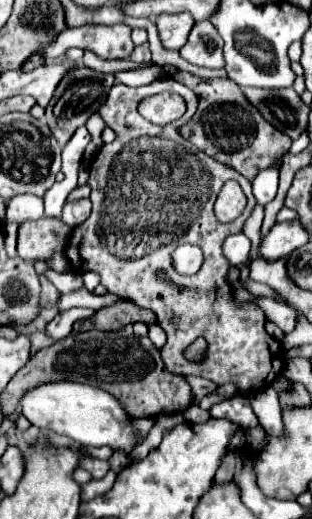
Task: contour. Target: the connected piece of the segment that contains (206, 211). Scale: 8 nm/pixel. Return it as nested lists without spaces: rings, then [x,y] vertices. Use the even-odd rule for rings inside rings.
[[[169,76],[157,78],[141,88],[129,88],[125,84],[113,86],[97,114],[111,130],[115,130],[117,138],[111,144],[105,144],[91,164],[87,184],[91,186],[93,210],[91,216],[73,230],[67,258],[75,272],[97,272],[101,284],[109,292],[157,314],[159,326],[167,332],[167,344],[161,348],[167,370],[185,376],[203,376],[219,386],[237,382],[239,392],[253,394],[271,384],[281,372],[283,348],[265,334],[265,316],[259,308],[247,304],[239,310],[233,306],[231,284],[227,282],[229,262],[221,252],[221,244],[229,234],[241,232],[257,202],[251,194],[251,182],[245,176],[203,154],[179,134],[179,128],[195,114],[197,102],[199,98],[193,90]],[[163,90],[183,96],[187,112],[167,126],[157,126],[139,116],[137,104],[145,96]],[[143,158],[167,160],[169,168],[165,172],[149,172],[143,168]],[[229,178],[235,178],[241,186],[249,186],[249,198],[247,208],[239,218],[221,224],[213,214],[213,204],[221,186]],[[141,228],[155,230],[143,232]],[[185,242],[197,244],[205,254],[205,262],[195,276],[181,276],[171,266],[171,252]],[[159,270],[165,272],[167,280],[157,278]],[[189,332],[199,332],[199,336],[205,336],[209,342],[205,360],[197,364],[183,356],[183,350],[189,344]]]

